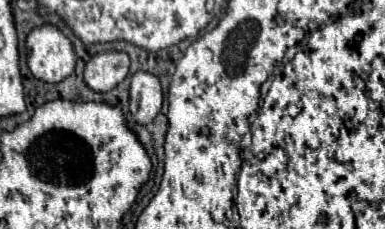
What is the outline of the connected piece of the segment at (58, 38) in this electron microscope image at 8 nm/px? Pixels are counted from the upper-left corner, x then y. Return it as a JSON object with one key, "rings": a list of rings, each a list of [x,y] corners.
{"rings":[[[54,25],[34,29],[28,39],[28,69],[44,83],[60,83],[74,73],[76,55],[70,39]]]}

